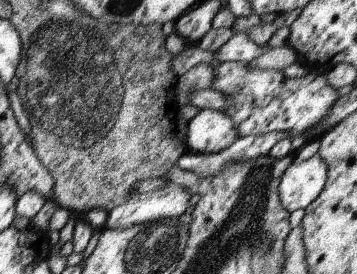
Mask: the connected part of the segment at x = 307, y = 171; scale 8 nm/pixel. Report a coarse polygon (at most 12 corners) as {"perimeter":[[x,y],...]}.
{"perimeter":[[319,152],[292,162],[279,183],[281,206],[306,209],[324,189]]}

